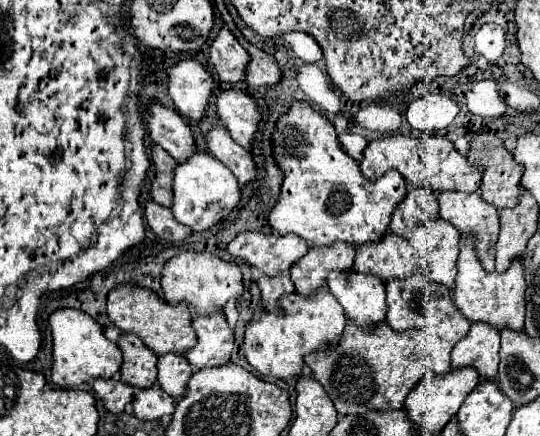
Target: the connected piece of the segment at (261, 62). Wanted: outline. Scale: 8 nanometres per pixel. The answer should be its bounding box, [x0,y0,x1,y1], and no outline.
[240,43,280,89]

